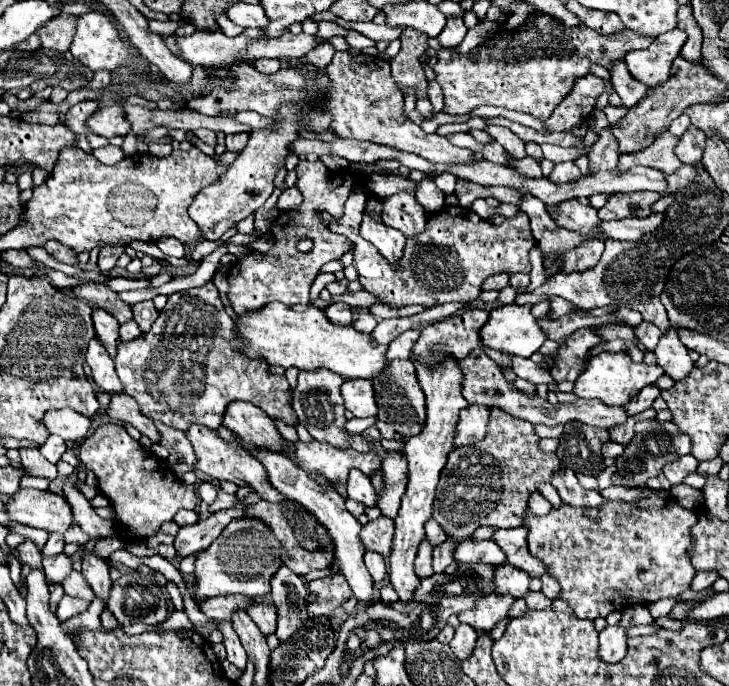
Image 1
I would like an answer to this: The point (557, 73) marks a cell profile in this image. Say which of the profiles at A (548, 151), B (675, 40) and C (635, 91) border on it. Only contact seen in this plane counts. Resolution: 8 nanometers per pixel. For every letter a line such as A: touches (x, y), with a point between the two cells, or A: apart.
A: apart
B: touches (636, 49)
C: touches (614, 63)

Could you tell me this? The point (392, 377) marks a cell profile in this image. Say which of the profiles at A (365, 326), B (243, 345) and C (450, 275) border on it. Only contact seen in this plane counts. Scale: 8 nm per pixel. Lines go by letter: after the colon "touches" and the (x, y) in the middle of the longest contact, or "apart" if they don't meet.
A: apart
B: touches (380, 371)
C: apart

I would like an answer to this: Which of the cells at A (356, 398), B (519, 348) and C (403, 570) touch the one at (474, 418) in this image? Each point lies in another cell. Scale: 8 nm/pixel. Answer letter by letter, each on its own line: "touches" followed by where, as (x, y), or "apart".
A: apart
B: apart
C: touches (456, 425)

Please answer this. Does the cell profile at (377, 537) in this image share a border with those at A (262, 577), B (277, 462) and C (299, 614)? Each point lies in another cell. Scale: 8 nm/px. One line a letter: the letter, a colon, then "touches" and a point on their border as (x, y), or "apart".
A: apart
B: touches (361, 540)
C: apart

